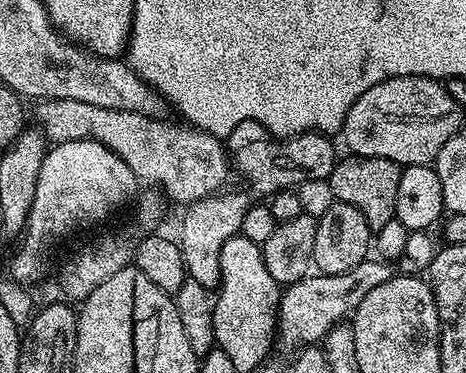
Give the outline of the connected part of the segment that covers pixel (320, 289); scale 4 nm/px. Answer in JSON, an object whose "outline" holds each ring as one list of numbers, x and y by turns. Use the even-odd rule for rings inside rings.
{"outline":[[433,230,411,231,406,242,406,254,398,256,395,264,383,261,378,257,368,257,356,269,348,273,336,273,335,275,323,275,321,273,311,274,299,283,289,284,281,292,278,301,278,329,276,332,276,343,280,348,297,352,307,345,321,344,326,334,334,328,337,323,349,320,354,311,376,289,376,285,384,285,396,273,399,275,421,276,429,272,432,261,438,256,440,250,440,239]]}

